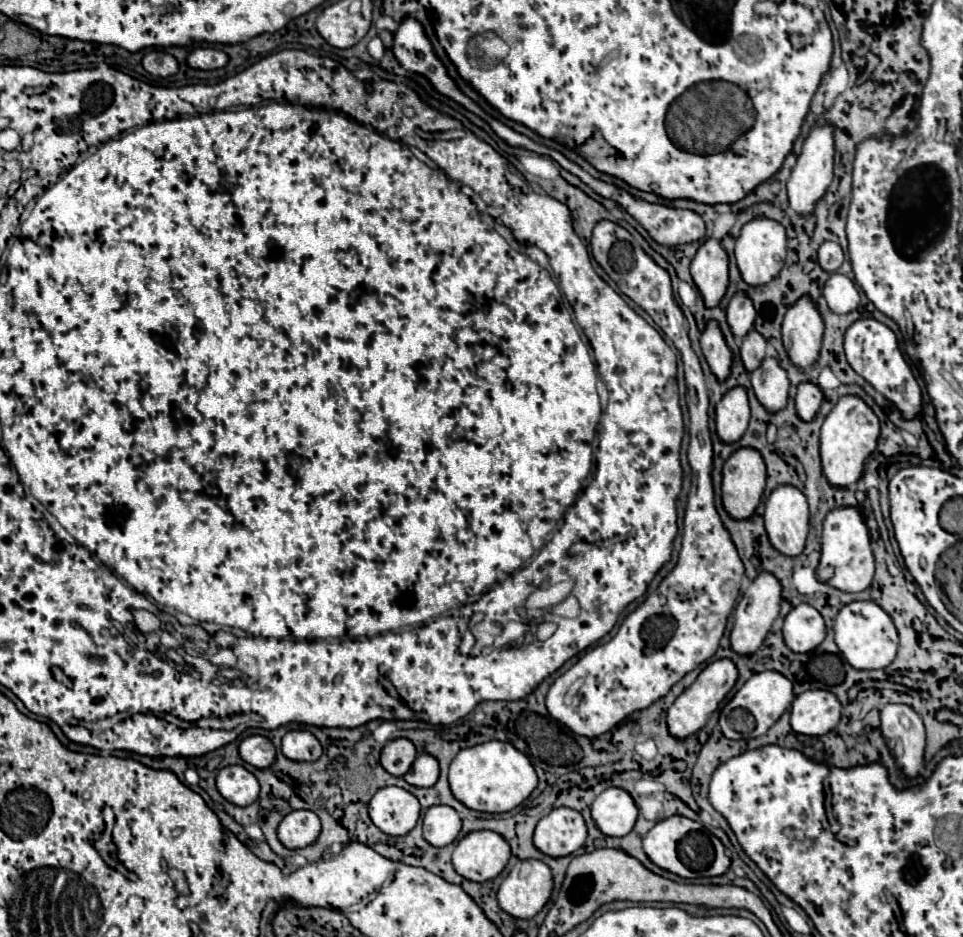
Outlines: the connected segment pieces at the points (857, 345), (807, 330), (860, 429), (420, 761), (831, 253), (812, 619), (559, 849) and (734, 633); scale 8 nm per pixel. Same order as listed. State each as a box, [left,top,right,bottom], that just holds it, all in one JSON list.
[[845,318,921,418],[783,296,823,368],[821,396,879,486],[403,754,439,788],[817,240,843,274],[783,604,825,652],[535,808,587,858],[731,572,781,654]]

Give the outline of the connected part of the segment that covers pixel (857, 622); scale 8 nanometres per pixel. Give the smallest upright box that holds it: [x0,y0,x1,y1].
[835,600,897,670]

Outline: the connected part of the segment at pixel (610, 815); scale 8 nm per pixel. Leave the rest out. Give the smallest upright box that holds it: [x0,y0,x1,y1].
[591,788,637,836]

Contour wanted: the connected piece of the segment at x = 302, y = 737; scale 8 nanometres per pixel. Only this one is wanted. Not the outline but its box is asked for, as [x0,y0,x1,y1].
[281,730,323,762]

